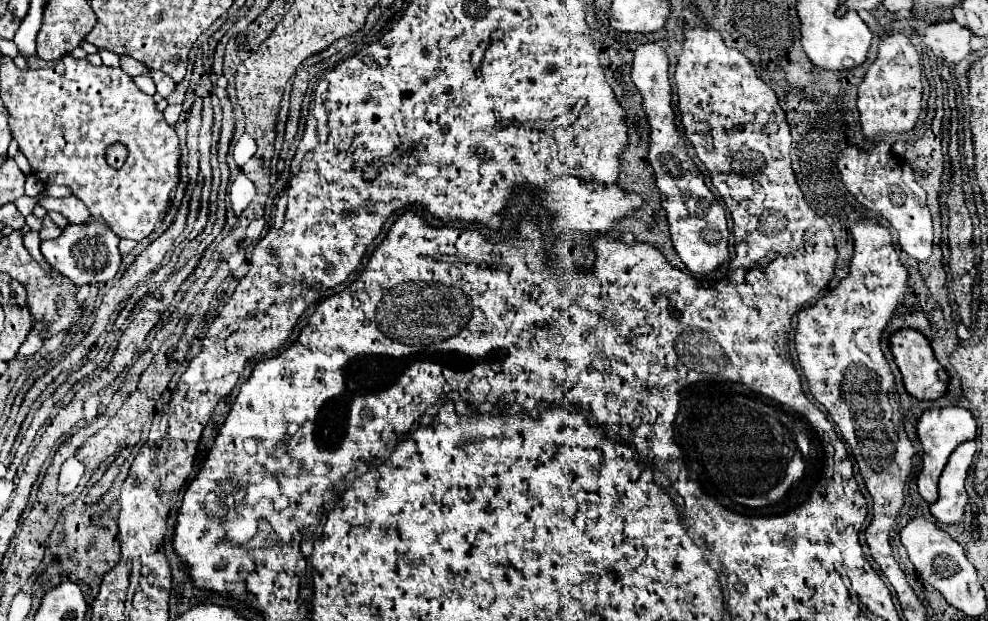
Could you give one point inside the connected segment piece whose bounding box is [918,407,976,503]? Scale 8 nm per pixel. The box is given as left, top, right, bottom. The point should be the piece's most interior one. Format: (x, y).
(940, 431)

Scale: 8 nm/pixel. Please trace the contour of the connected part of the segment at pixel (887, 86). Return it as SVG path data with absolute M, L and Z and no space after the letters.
M896 33L880 41L878 57L870 65L868 73L864 75L858 87L860 123L862 123L862 133L868 141L876 139L878 135L906 133L916 125L922 101L920 71L922 71L920 55L904 33Z

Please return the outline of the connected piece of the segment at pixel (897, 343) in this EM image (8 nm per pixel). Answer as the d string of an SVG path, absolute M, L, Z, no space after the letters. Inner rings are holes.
M914 329L896 331L890 337L890 349L892 349L894 361L896 361L896 365L898 365L900 373L902 373L904 387L912 397L916 397L920 401L934 401L934 399L940 399L946 393L948 377L942 373L942 379L940 379L940 371L944 371L944 369L938 363L938 359L934 357L930 341L920 331L914 331Z

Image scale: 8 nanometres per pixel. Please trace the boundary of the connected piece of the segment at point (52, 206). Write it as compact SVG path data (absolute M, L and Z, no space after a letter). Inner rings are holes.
M46 197L46 199L40 201L40 205L46 211L58 211L58 213L62 213L70 223L82 223L82 221L88 221L88 217L90 217L86 205L82 201L78 201L76 197L64 197L64 199Z

